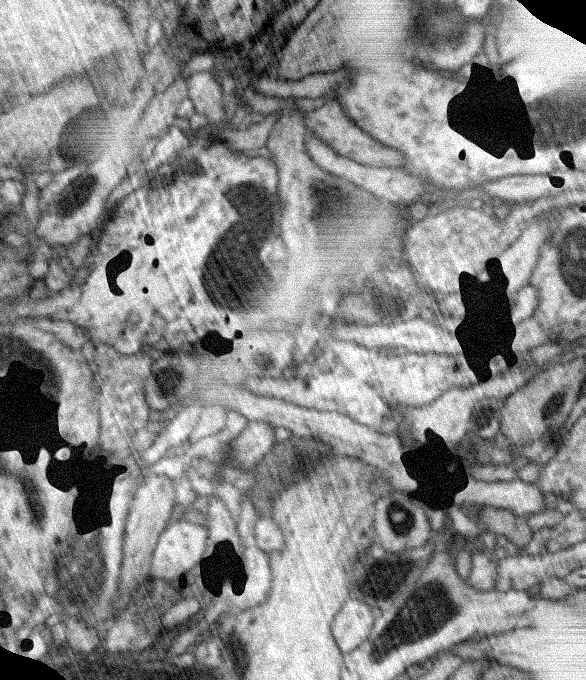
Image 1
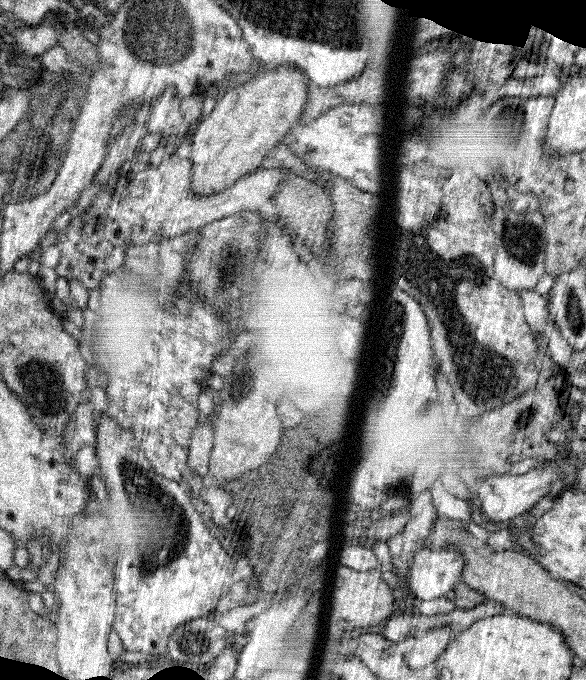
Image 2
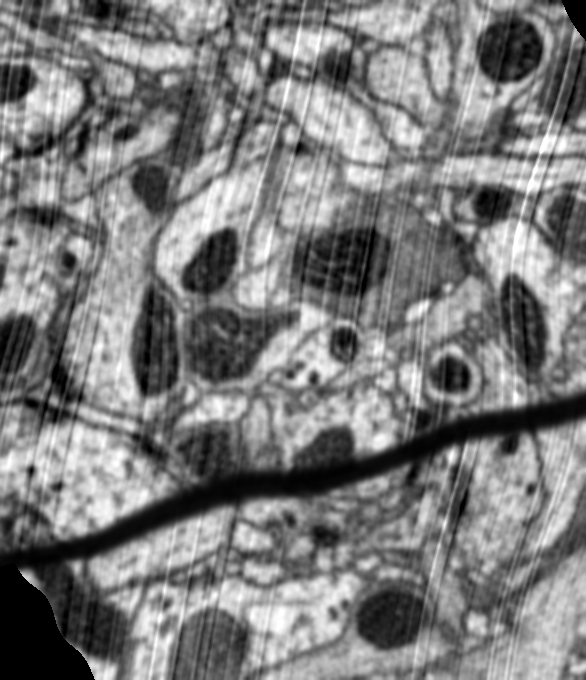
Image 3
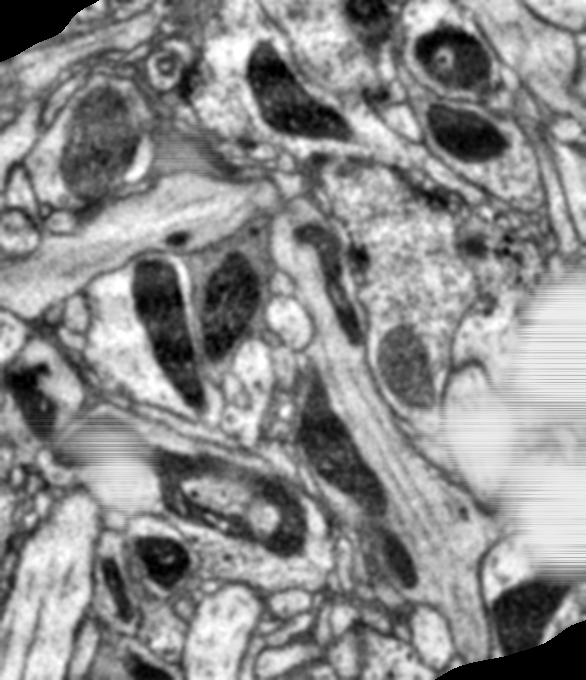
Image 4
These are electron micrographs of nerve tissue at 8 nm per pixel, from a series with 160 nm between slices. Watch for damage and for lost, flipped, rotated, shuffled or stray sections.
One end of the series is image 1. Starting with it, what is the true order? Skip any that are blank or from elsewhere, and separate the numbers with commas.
1, 3, 2, 4

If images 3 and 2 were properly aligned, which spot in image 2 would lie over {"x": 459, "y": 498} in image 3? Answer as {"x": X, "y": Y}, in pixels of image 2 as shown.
{"x": 50, "y": 306}

